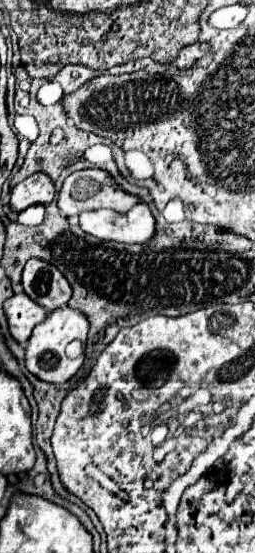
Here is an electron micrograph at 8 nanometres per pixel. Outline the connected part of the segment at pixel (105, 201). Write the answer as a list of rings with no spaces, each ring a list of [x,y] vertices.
[[[83,169],[71,173],[63,181],[63,189],[59,195],[59,209],[65,217],[79,215],[83,211],[93,209],[115,209],[119,213],[127,213],[141,199],[117,187],[115,179],[103,169]]]

